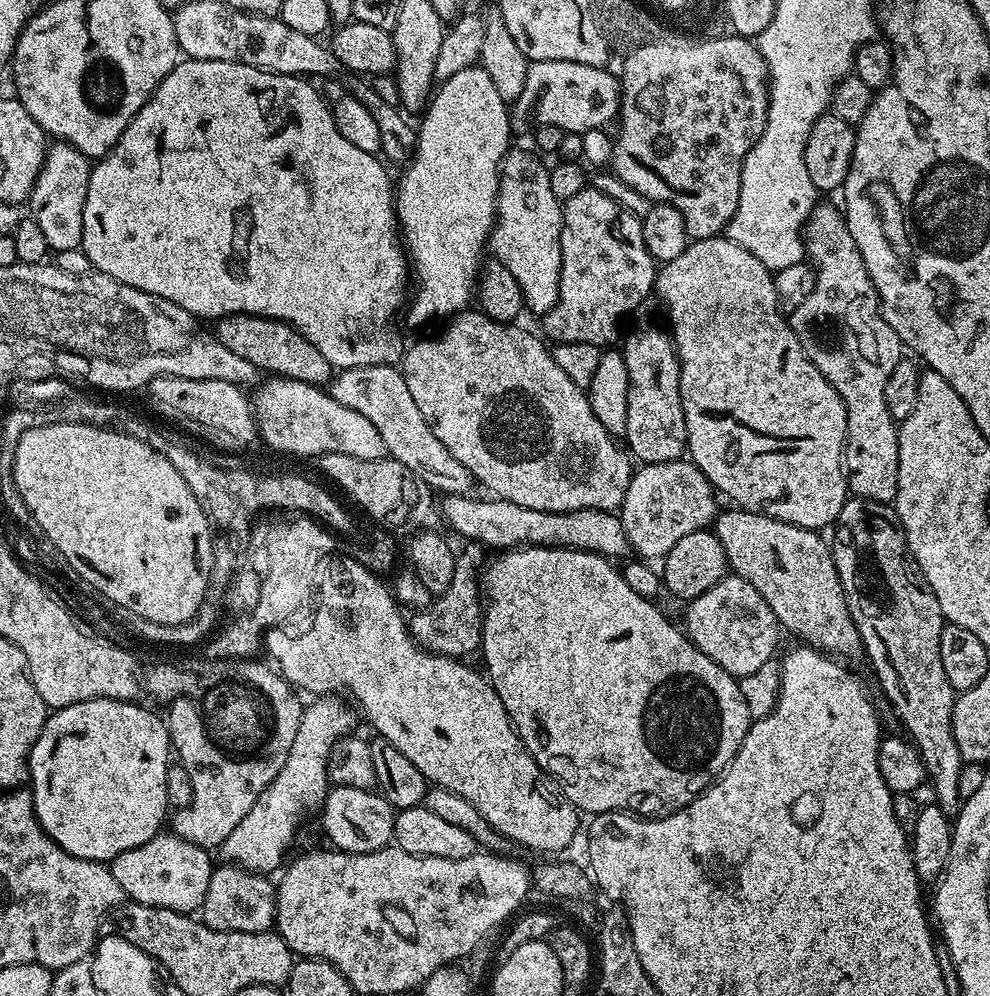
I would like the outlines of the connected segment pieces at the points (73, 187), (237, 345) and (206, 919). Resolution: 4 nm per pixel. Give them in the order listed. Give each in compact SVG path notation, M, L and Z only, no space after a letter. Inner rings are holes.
M52 142L47 145L44 153L44 165L34 182L32 192L28 195L26 208L29 208L31 219L38 222L41 231L46 237L46 242L51 251L55 253L62 250L81 247L82 238L82 210L86 206L86 190L90 186L90 174L93 161L86 154L82 154L74 146L65 142Z
M221 316L215 321L214 334L222 346L229 348L234 354L246 358L246 362L254 362L261 373L273 377L284 376L287 380L297 380L317 386L324 386L332 380L334 369L322 354L318 354L318 346L314 346L298 329L283 320L271 320L265 316Z
M227 862L213 867L206 898L198 909L199 919L219 932L266 932L276 922L276 884L267 875L248 872Z

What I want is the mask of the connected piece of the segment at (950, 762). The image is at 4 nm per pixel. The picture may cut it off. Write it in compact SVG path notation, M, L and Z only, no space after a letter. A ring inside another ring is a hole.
M850 498L842 506L834 525L836 533L830 536L832 557L838 570L838 578L844 587L844 597L850 614L858 626L858 634L864 643L866 660L876 671L876 680L884 691L886 699L892 703L894 711L904 723L907 739L916 745L924 763L925 777L932 784L934 802L950 818L960 812L961 798L958 794L958 777L964 769L962 754L958 754L958 742L954 742L954 702L957 693L953 692L946 670L942 670L942 630L944 615L938 606L938 598L928 588L910 553L904 537L904 529L896 513L889 505L873 500Z

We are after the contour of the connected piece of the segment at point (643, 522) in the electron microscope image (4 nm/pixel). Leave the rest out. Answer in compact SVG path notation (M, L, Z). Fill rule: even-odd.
M689 459L641 465L633 471L619 513L631 551L641 559L663 559L679 539L715 523L720 510L715 499L712 484Z

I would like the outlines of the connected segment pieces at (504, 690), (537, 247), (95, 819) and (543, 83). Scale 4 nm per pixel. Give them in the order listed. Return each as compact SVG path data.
M535 546L504 550L497 556L500 557L486 568L484 634L480 638L479 651L484 652L483 671L488 683L494 686L498 698L502 698L502 706L506 706L506 714L512 719L512 726L528 753L549 776L559 781L564 797L581 813L631 812L645 818L659 818L685 808L723 773L746 738L753 718L746 706L746 698L742 698L739 679L722 670L718 662L706 658L706 654L693 646L679 627L676 629L655 608L657 605L653 601L642 598L642 594L634 594L626 583L623 571L615 568L609 557L577 548Z
M513 147L500 163L500 189L496 195L496 223L492 226L490 252L493 252L495 263L506 266L510 274L514 274L514 282L524 295L524 307L530 313L537 312L543 318L558 302L558 286L560 285L560 231L564 221L562 202L550 190L548 177L549 165L539 160L539 155L531 156L522 149Z
M94 698L57 708L42 726L42 734L34 742L28 759L36 818L44 833L71 856L111 862L118 854L150 842L163 829L160 828L163 824L165 827L170 812L166 794L169 767L167 723L140 702Z
M533 60L529 63L528 73L522 86L522 94L510 104L510 120L517 129L531 129L537 124L558 126L566 132L588 134L591 128L600 128L603 124L613 123L618 112L618 80L608 73L607 67L595 68L582 66L578 62L562 62L561 60Z

